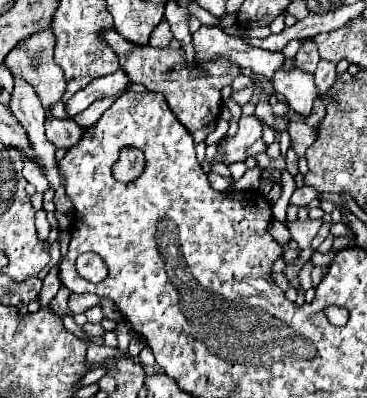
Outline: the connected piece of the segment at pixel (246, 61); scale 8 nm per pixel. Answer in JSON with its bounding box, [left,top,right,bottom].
[193,26,283,78]

